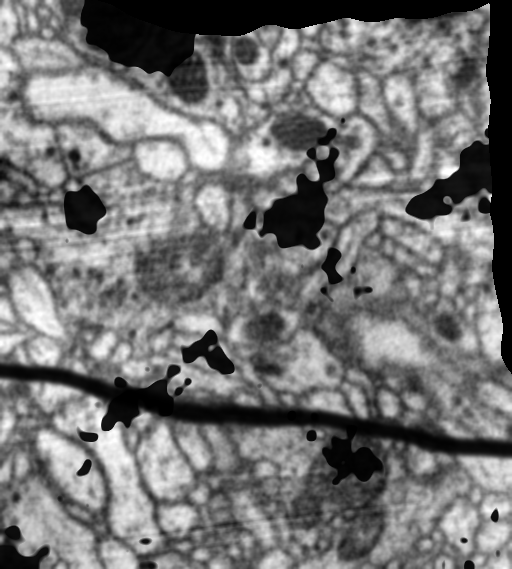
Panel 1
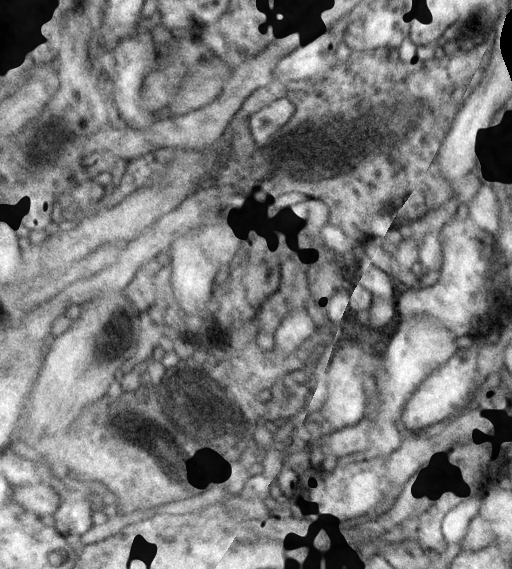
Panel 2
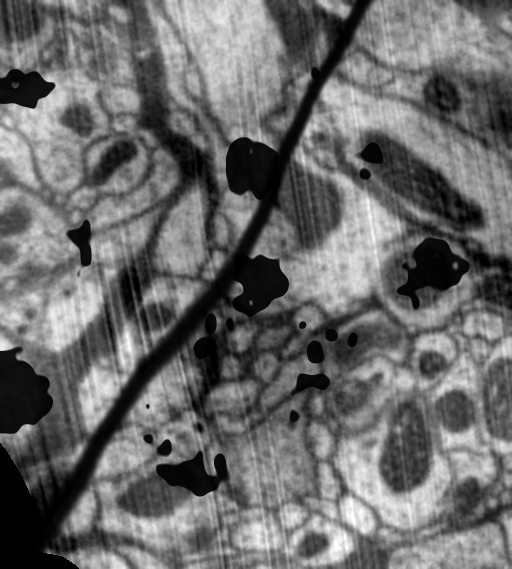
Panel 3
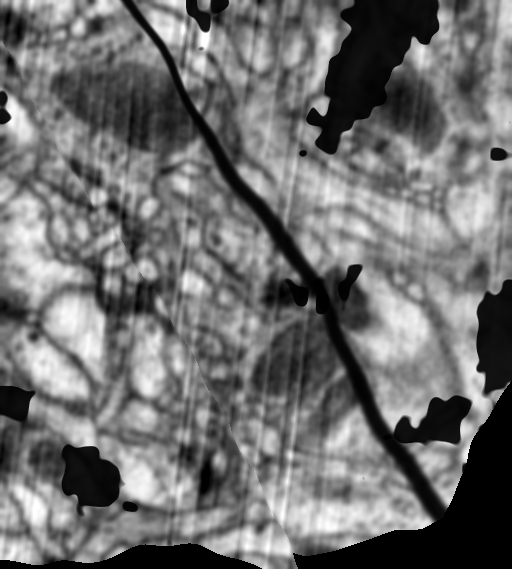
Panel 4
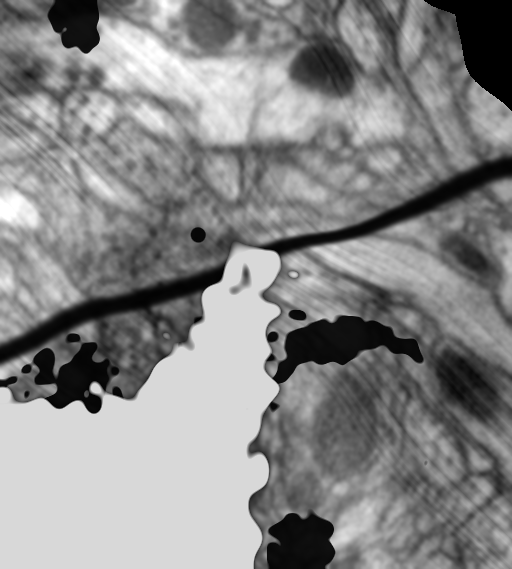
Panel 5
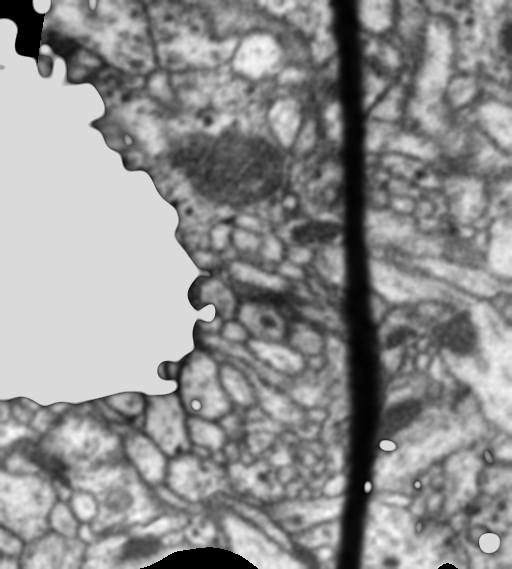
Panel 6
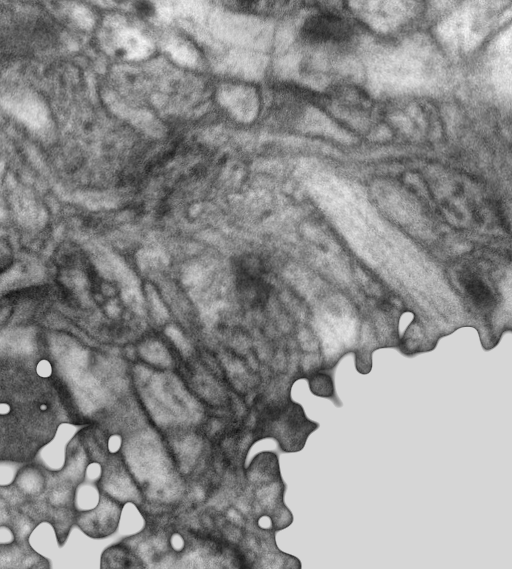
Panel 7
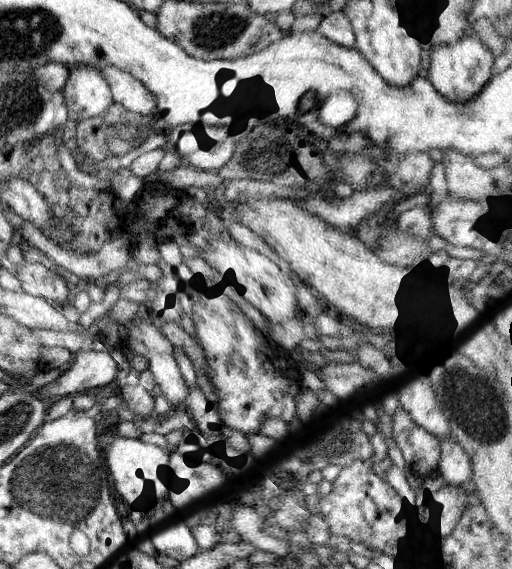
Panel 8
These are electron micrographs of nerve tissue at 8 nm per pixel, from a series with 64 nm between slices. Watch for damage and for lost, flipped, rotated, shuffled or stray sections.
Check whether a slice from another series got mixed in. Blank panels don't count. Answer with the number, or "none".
3

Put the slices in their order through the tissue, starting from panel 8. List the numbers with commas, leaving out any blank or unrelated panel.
8, 7, 5, 1, 6, 2, 4

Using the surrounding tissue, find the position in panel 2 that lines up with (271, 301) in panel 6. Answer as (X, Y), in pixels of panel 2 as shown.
(280, 277)

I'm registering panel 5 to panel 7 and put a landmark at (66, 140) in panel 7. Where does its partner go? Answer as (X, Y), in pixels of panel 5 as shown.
(66, 236)

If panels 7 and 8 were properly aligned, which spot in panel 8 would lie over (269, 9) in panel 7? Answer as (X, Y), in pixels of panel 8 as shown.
(253, 50)

